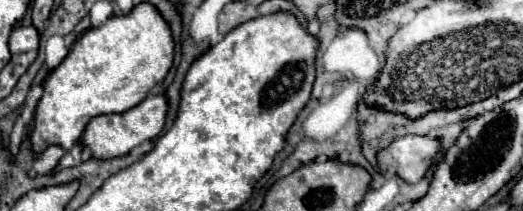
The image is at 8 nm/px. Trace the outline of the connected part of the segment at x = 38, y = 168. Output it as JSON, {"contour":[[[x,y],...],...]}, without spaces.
{"contour":[[[50,146],[50,148],[46,148],[46,150],[40,154],[40,158],[36,158],[36,162],[32,164],[32,168],[28,170],[28,176],[30,176],[30,178],[36,178],[36,176],[40,176],[40,174],[52,172],[52,170],[56,168],[58,160],[62,158],[62,154],[64,154],[64,150],[62,150],[60,146]]]}

